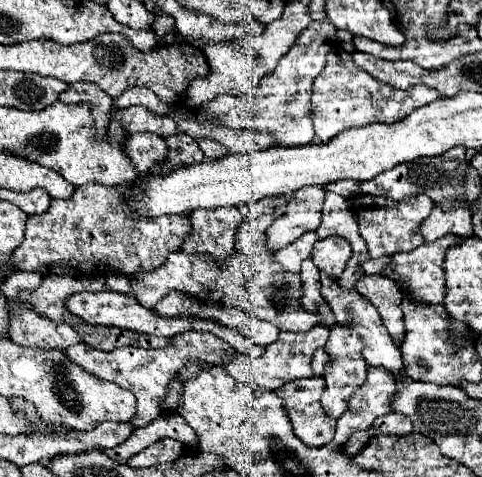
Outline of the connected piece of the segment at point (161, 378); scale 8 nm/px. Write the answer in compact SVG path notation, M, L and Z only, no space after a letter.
M190 331L190 333L180 333L176 335L164 349L140 349L140 347L120 347L114 349L110 353L106 351L98 351L92 349L84 343L78 343L74 347L66 349L66 355L82 365L84 369L92 371L96 377L112 381L128 391L134 393L136 403L138 403L138 411L136 417L130 421L130 425L134 429L138 427L146 427L148 423L152 423L158 415L160 415L160 401L166 395L166 387L170 383L170 379L190 361L208 361L208 363L222 363L228 357L232 357L234 349L230 345L226 345L220 337L212 335L212 333L198 333L198 331Z

